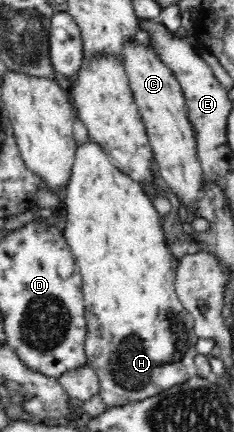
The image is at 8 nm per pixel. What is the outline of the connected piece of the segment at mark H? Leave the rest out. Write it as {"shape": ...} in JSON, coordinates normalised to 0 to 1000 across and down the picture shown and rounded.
{"shape":[[[376,326],[329,338],[321,368],[303,391],[303,412],[286,426],[282,458],[282,516],[269,532],[269,546],[299,569],[321,609],[342,620],[350,644],[355,699],[363,711],[359,734],[368,741],[372,778],[363,785],[368,843],[389,850],[423,873],[423,917],[457,940],[538,938],[556,928],[607,928],[632,919],[658,919],[692,910],[692,900],[714,903],[726,896],[786,887],[816,873],[842,868],[842,850],[829,840],[842,813],[833,806],[850,780],[825,764],[829,736],[803,725],[803,718],[778,706],[769,690],[748,676],[748,602],[726,586],[722,567],[709,565],[701,537],[692,537],[688,500],[667,491],[641,456],[611,440],[590,421],[573,419],[547,403],[479,382],[470,361],[427,343],[410,329]]]}

